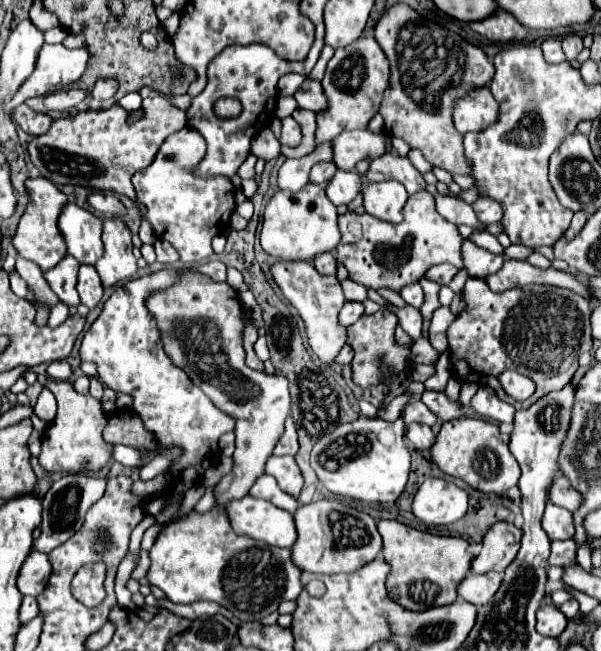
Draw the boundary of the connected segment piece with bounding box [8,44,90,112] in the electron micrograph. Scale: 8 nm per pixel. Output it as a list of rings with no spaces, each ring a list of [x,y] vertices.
[[[62,44],[42,46],[34,72],[8,102],[8,112],[32,96],[44,96],[80,80],[88,68],[88,58],[90,54],[86,48],[68,50]]]

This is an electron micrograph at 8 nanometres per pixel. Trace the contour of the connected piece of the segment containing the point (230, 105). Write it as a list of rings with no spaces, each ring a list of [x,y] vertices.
[[[220,98],[214,104],[214,114],[218,118],[233,118],[237,117],[241,112],[241,104],[236,98]]]

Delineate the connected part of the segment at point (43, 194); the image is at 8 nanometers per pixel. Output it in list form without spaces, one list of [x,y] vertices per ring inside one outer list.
[[[42,176],[26,180],[26,190],[30,194],[30,202],[26,206],[26,212],[20,218],[12,244],[14,244],[14,250],[22,258],[26,258],[34,264],[40,264],[40,270],[46,272],[46,270],[52,270],[66,256],[66,242],[58,230],[58,216],[68,200],[66,200],[66,194],[62,194],[58,190],[58,186],[54,186],[52,182],[48,182]]]

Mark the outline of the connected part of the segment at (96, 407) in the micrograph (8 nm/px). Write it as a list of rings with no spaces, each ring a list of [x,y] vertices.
[[[48,380],[46,388],[52,390],[58,402],[58,414],[50,428],[44,432],[42,452],[38,456],[42,468],[48,472],[82,472],[94,470],[98,472],[110,462],[112,446],[102,442],[102,430],[106,426],[106,414],[100,406],[100,400],[92,398],[90,394],[78,394],[68,380]]]

